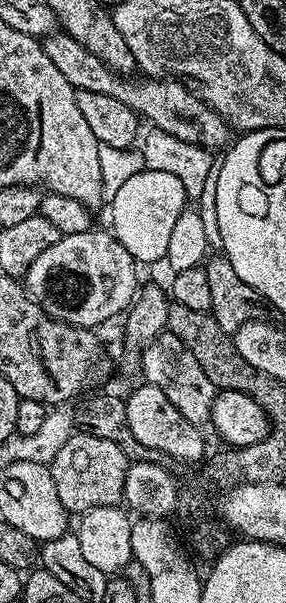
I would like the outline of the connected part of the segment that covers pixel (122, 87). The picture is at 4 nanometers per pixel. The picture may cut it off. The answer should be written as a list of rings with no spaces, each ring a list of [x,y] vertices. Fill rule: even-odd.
[[[61,31],[47,36],[44,44],[48,59],[52,59],[52,63],[56,63],[56,67],[60,67],[60,75],[64,75],[64,79],[68,79],[68,83],[75,91],[96,91],[100,95],[112,95],[112,99],[120,99],[120,103],[128,103],[128,107],[132,107],[132,111],[138,114],[143,122],[151,121],[148,123],[153,128],[166,131],[169,135],[176,136],[177,139],[182,139],[187,143],[198,144],[206,150],[222,151],[231,144],[232,130],[230,124],[215,109],[208,107],[208,103],[204,103],[189,84],[178,79],[151,79],[145,75],[138,75],[131,79],[129,76],[109,69],[104,63],[104,59],[92,55],[92,51],[88,51],[88,47],[76,43],[76,39],[72,39]]]

